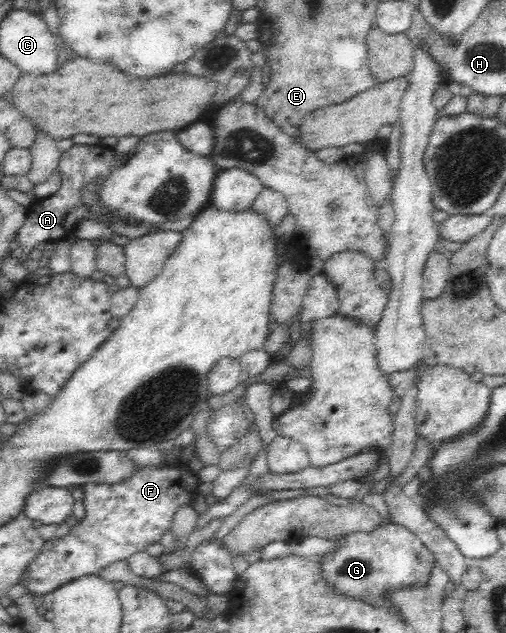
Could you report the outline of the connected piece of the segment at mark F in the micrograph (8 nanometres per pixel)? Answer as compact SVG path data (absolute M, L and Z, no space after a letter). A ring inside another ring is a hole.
M177 463L166 466L136 466L127 478L116 483L85 483L80 487L83 491L84 517L70 528L68 535L61 539L54 537L45 543L21 582L34 595L50 593L58 586L70 583L72 579L78 579L82 575L98 574L104 567L116 561L127 561L136 553L144 552L150 545L160 544L161 538L171 531L172 520L178 509L182 509L184 505L190 506L195 495L205 490L196 473L186 464Z

